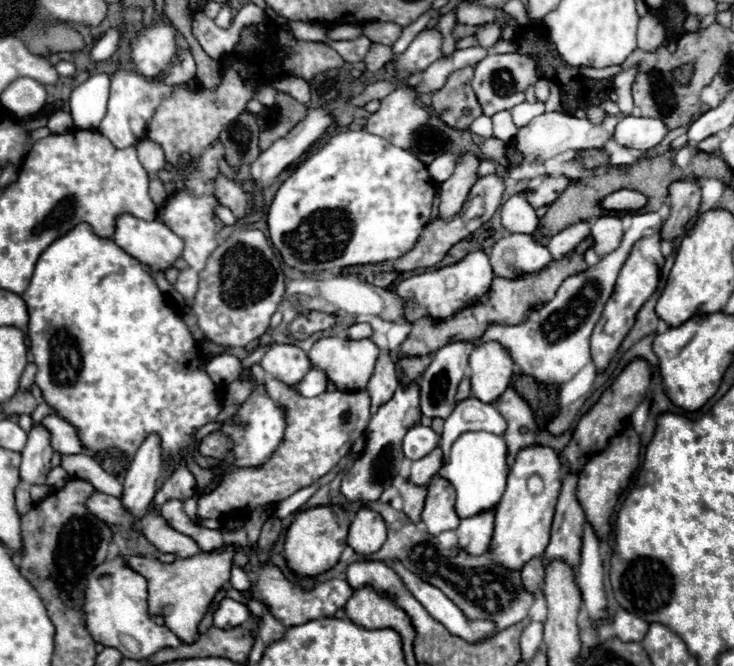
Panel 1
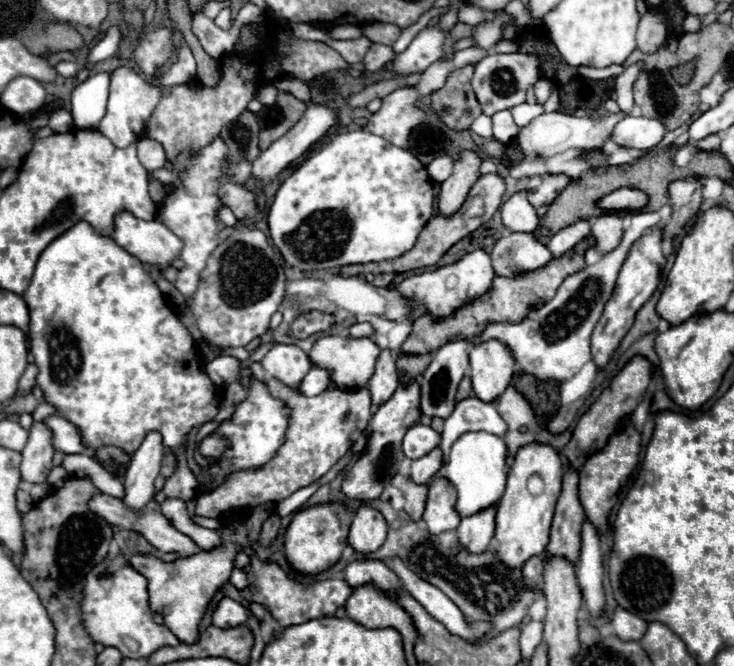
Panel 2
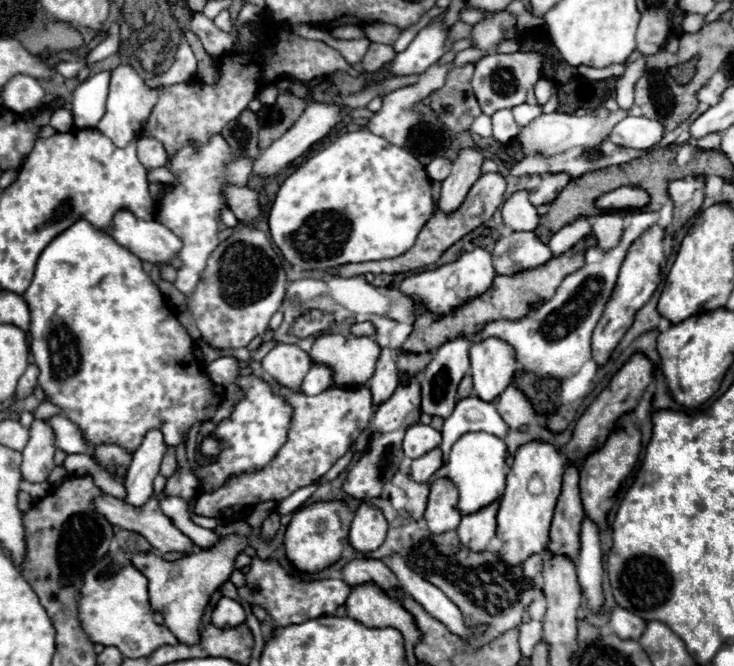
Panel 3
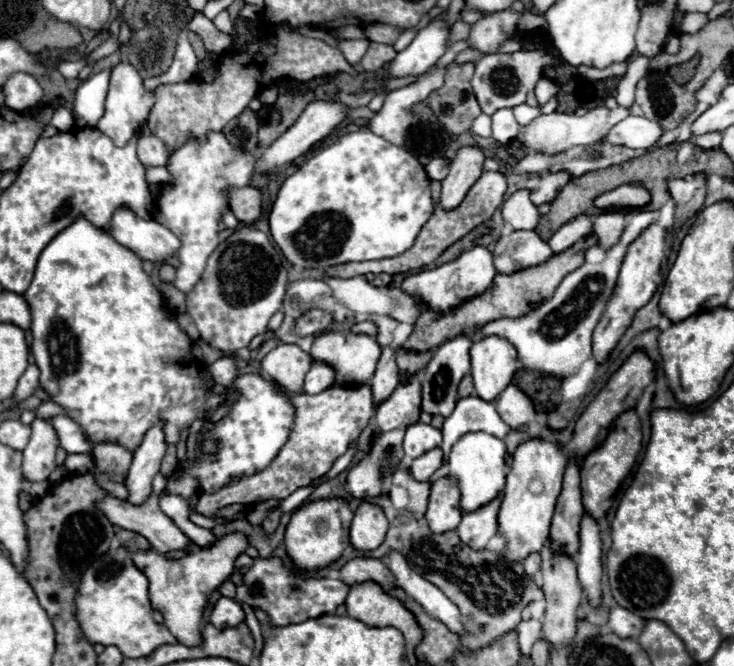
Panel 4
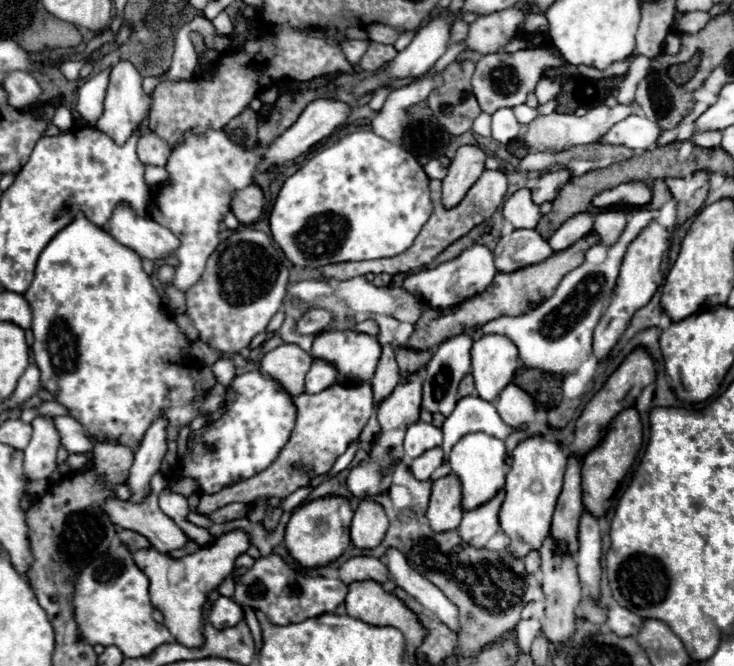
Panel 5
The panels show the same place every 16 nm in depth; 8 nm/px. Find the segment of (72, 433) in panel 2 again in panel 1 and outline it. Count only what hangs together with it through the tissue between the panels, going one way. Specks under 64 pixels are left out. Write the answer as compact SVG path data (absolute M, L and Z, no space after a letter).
M52 414L52 416L46 416L46 418L42 420L42 424L50 430L50 434L52 434L52 448L54 448L56 452L62 452L62 454L88 452L88 450L82 446L76 428L74 428L68 420L60 418L58 414Z

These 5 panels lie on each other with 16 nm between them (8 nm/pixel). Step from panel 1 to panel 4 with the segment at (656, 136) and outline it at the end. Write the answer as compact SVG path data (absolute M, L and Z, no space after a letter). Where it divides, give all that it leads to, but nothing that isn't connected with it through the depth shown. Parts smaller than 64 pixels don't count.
M628 116L608 132L604 142L628 146L634 150L648 150L656 146L660 136L662 128L654 120L648 120L646 116Z

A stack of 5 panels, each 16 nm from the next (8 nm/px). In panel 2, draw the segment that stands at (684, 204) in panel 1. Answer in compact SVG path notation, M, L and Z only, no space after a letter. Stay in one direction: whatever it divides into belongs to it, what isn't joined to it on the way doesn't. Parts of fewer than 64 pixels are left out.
M684 178L670 182L670 202L672 202L672 220L664 228L664 238L674 238L682 232L684 224L696 216L702 204L702 182L700 178Z

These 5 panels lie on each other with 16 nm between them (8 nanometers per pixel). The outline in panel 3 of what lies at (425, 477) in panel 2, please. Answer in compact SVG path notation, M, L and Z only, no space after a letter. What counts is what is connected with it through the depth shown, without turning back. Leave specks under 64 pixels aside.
M434 448L430 452L426 452L424 456L416 458L412 462L412 468L410 468L410 476L416 480L416 482L428 482L430 476L442 466L442 450L440 448Z

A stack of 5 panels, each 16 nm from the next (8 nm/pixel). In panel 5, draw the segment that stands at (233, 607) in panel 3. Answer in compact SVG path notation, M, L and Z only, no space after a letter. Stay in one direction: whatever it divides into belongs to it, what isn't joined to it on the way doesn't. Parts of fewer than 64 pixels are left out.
M218 596L210 608L210 614L208 614L208 622L214 628L228 628L232 624L238 624L242 618L244 618L242 608L226 596Z

